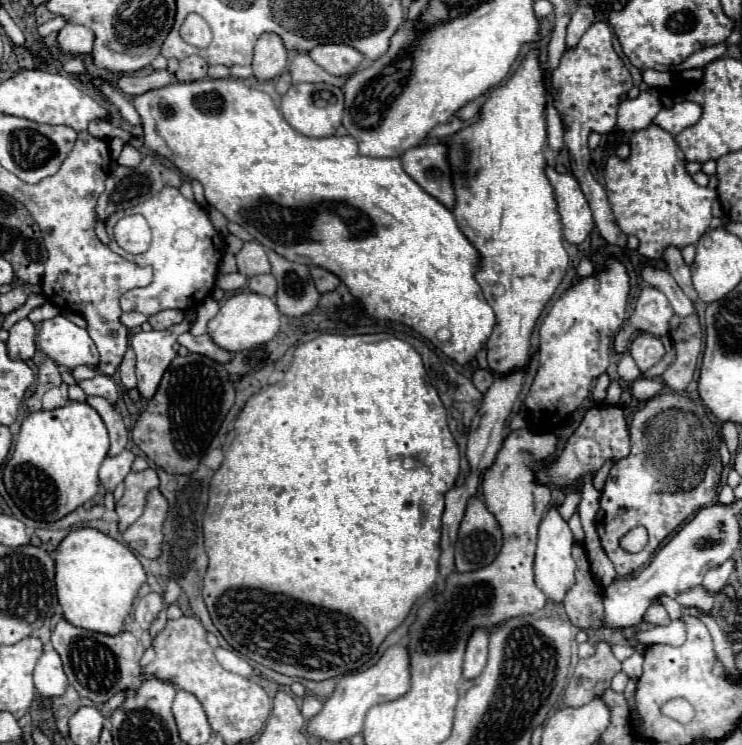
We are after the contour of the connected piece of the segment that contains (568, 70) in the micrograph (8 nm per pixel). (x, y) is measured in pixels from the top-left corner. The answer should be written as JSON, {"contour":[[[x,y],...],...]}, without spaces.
{"contour":[[[596,21],[578,41],[576,47],[566,49],[560,65],[552,71],[552,105],[560,113],[564,125],[564,143],[570,151],[570,167],[574,177],[578,179],[600,235],[616,247],[626,247],[626,235],[618,229],[616,219],[612,215],[608,197],[604,187],[592,177],[588,163],[590,163],[590,149],[588,149],[588,133],[600,131],[610,133],[616,125],[616,111],[620,103],[620,95],[632,89],[632,77],[624,61],[616,55],[612,47],[612,29],[604,21]]]}

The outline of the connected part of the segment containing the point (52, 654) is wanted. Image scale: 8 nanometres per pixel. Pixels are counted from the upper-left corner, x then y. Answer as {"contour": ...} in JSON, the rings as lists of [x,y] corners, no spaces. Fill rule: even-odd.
{"contour":[[[54,649],[42,653],[36,663],[36,689],[42,699],[50,699],[54,695],[64,695],[68,687],[60,655]]]}

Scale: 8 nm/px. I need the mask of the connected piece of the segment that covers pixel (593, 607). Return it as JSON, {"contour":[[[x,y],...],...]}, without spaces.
{"contour":[[[580,543],[574,545],[572,557],[576,561],[576,583],[566,593],[564,607],[570,617],[570,621],[580,629],[596,629],[600,627],[598,621],[590,619],[592,611],[602,613],[602,587],[594,579],[590,571],[590,563],[586,557],[586,551]]]}

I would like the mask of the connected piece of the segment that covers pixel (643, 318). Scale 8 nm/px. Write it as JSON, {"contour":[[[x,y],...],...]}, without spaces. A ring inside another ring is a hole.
{"contour":[[[651,286],[643,288],[636,299],[636,309],[630,321],[618,331],[614,338],[614,353],[624,353],[626,345],[636,331],[648,331],[652,335],[668,335],[670,319],[674,311],[664,294]]]}

